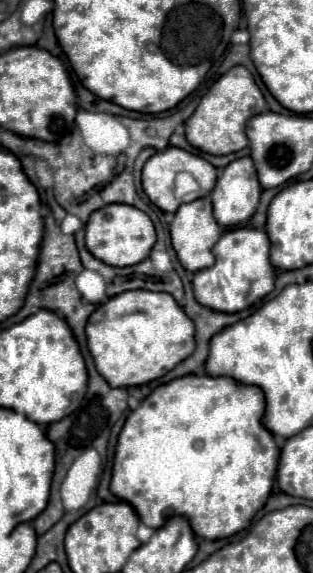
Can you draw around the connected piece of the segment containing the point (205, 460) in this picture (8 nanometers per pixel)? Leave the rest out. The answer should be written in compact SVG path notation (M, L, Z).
M189 374L189 376L171 380L169 384L163 384L159 388L155 388L141 402L141 406L127 416L125 426L123 426L123 430L119 434L117 450L115 450L115 460L113 460L111 492L119 500L129 502L135 508L139 520L145 526L149 526L149 528L161 528L167 522L167 518L171 518L171 516L183 516L183 518L187 518L191 522L191 530L195 530L195 534L201 536L201 538L219 540L219 538L231 538L231 536L235 536L237 532L245 530L251 524L253 516L265 506L265 502L267 502L267 498L271 494L271 488L273 488L273 480L275 480L275 470L277 470L277 460L279 460L279 448L277 448L271 432L261 424L263 412L265 412L265 398L263 398L263 392L257 386L237 384L233 378L225 378L225 376L211 378L211 376Z

